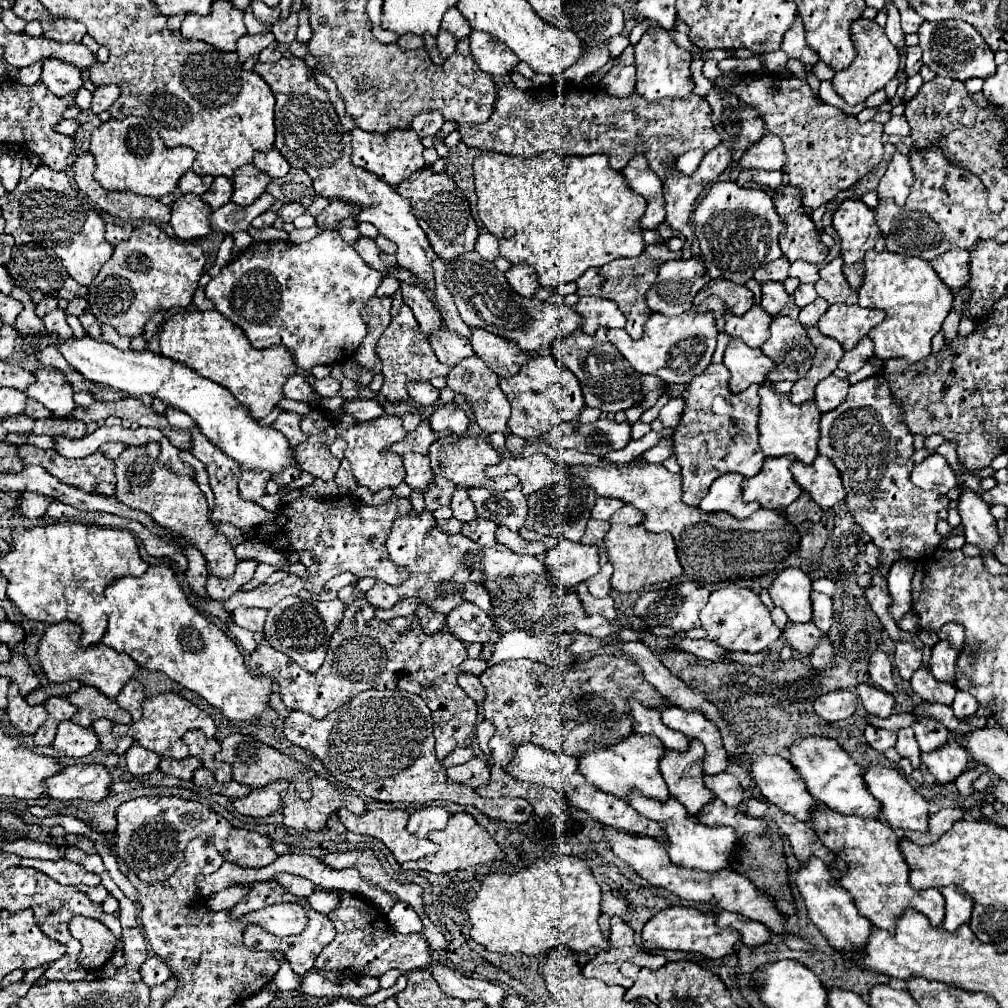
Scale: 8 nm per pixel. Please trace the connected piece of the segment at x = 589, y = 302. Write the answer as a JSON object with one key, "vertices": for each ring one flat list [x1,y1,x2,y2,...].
{"vertices":[[595,296,579,298,579,302,575,304,575,310,583,318,581,328,587,334,593,334,601,326,625,328,625,316,617,308,617,304,613,304,611,300,603,300,603,298,595,298]]}

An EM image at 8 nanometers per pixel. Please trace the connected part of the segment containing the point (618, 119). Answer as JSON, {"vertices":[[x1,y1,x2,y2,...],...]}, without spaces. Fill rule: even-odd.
{"vertices":[[507,82,499,88,495,110,485,124,463,124,457,130,467,146,519,158,533,158,547,150,567,156,607,154,611,156,611,168,623,170,633,156,643,154,655,174,665,178,669,174,667,166,663,164,667,154,681,156,693,148,711,150,721,142,711,124,709,112,711,108,707,100,693,92,683,98,661,98,647,102,637,92,625,98,609,96,599,88,583,88,573,92,539,88,523,92,513,82]]}

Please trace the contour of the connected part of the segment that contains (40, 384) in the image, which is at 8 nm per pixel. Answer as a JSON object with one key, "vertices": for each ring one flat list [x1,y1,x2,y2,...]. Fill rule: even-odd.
{"vertices":[[43,368,35,372,35,376,37,382,31,384,25,394,41,402,47,410,53,412,53,416,71,418,75,412,75,400,73,400,73,388,67,382,65,374,55,368]]}

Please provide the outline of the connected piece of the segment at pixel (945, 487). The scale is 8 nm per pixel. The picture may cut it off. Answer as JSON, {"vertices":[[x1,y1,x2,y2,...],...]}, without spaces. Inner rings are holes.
{"vertices":[[931,454,921,464,915,464,911,482,923,490,937,490,939,494,947,494,951,488,959,486,955,472,947,466,941,454]]}

